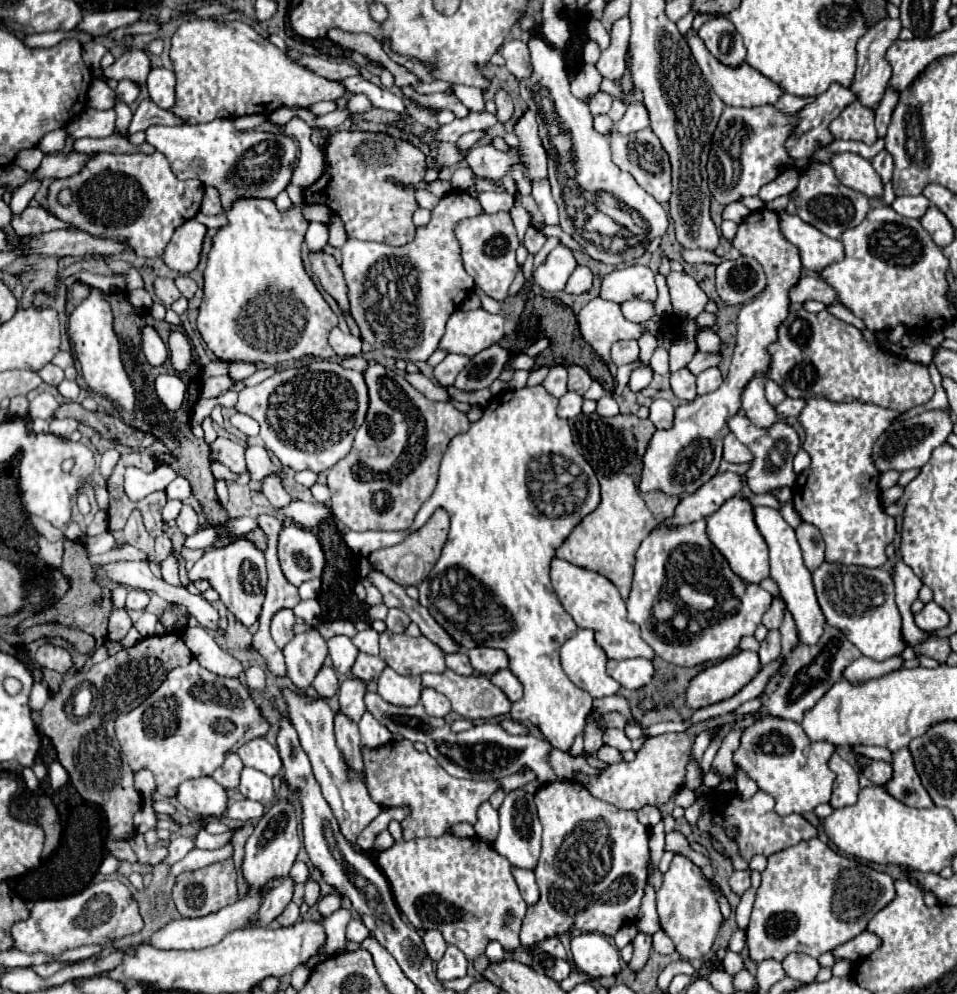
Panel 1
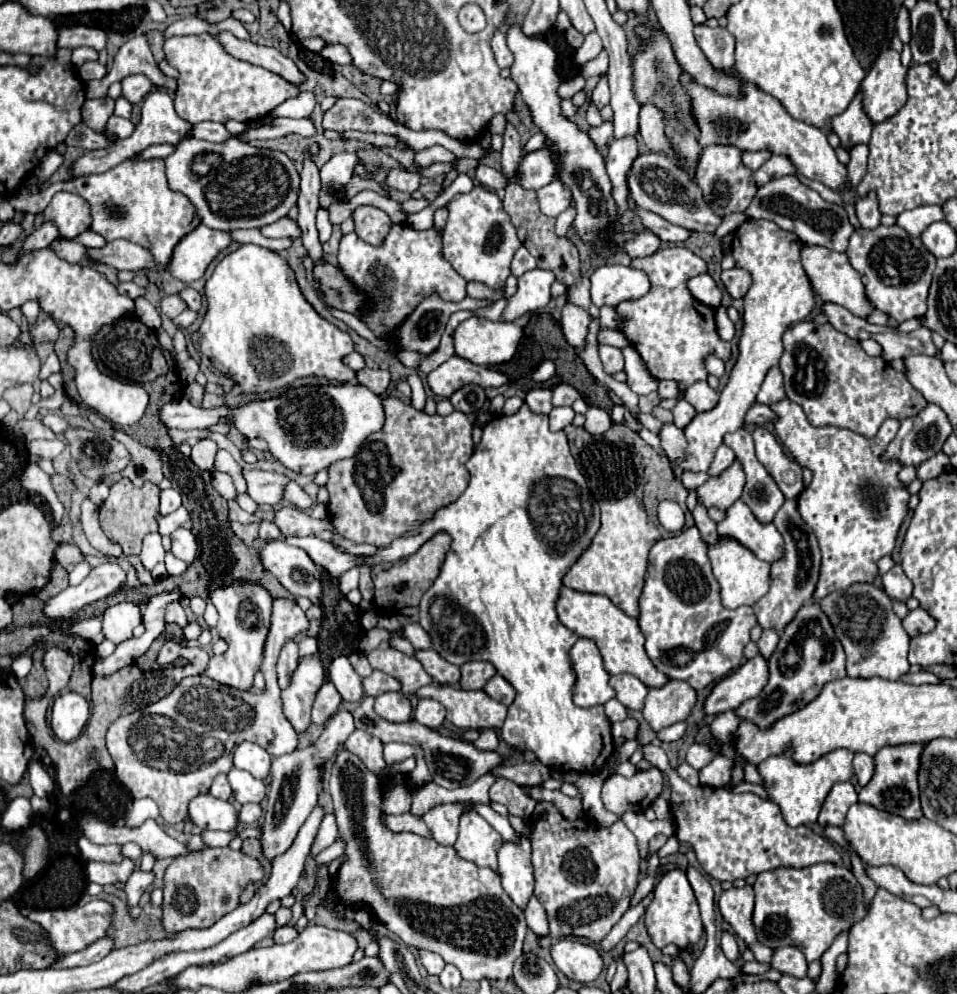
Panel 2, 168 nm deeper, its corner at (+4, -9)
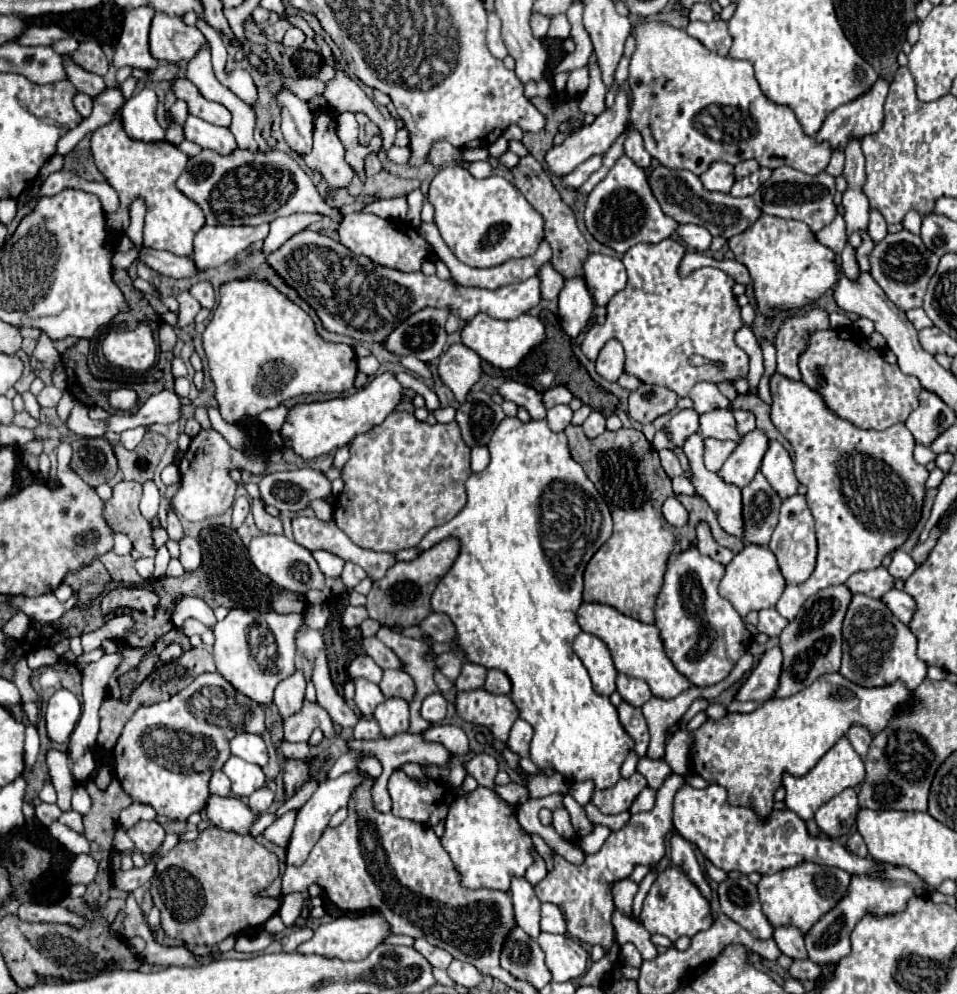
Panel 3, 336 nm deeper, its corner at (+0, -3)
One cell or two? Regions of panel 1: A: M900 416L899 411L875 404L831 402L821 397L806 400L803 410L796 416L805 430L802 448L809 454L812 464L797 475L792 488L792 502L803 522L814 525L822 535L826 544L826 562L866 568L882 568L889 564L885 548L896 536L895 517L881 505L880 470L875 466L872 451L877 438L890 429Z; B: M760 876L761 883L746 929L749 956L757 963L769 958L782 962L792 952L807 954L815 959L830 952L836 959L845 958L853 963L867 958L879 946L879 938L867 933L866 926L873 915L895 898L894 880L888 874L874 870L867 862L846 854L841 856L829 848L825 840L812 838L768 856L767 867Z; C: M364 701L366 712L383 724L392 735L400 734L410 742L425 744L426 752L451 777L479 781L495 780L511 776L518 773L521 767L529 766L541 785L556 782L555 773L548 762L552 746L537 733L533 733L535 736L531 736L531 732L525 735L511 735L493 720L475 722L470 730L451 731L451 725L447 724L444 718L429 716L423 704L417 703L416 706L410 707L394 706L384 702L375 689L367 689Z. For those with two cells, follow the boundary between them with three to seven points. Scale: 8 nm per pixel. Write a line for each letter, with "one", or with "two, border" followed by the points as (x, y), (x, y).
A: one
B: two, border (865, 931), (861, 931), (829, 951)
C: one

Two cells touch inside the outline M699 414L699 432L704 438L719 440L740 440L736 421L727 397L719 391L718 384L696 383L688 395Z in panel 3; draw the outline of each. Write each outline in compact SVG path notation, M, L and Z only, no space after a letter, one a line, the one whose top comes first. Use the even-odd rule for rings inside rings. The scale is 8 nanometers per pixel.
M709 382L696 383L691 388L690 395L688 395L694 403L695 412L697 414L715 412L717 409L727 409L730 407L730 402L727 397L719 391L718 384Z
M729 408L699 414L699 432L704 438L740 440L733 412Z

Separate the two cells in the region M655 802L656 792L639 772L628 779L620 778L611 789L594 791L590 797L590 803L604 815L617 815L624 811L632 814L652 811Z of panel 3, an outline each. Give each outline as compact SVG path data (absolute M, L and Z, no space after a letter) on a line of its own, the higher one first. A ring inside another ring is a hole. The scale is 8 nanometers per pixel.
M636 772L628 779L620 778L611 789L594 791L590 803L604 815L617 815L629 811L633 799L645 786L648 786L647 780Z
M645 786L645 788L641 789L641 792L635 796L635 799L633 799L629 812L637 814L652 811L655 807L655 802L656 792L651 789L651 787Z

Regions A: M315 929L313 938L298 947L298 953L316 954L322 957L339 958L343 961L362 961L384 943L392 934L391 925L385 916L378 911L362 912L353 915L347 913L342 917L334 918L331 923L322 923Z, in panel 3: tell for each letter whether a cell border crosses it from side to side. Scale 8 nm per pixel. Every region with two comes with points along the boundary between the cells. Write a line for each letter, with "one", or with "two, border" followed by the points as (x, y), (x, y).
A: one

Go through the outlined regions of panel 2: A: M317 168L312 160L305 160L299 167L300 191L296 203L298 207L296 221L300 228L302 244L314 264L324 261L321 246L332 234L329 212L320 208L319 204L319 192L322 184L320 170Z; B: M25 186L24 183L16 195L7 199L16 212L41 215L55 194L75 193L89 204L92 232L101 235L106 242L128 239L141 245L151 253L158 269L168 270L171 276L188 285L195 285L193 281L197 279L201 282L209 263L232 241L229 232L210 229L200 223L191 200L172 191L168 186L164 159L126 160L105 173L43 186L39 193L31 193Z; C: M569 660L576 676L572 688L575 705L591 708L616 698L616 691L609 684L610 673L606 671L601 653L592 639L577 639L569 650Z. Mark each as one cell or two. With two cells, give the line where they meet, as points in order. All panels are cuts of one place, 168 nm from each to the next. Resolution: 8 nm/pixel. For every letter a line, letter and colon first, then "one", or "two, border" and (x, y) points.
A: two, border (319, 207), (315, 213), (315, 228), (318, 240), (322, 243)
B: two, border (200, 223), (187, 232), (174, 245), (167, 265), (168, 269)
C: one

